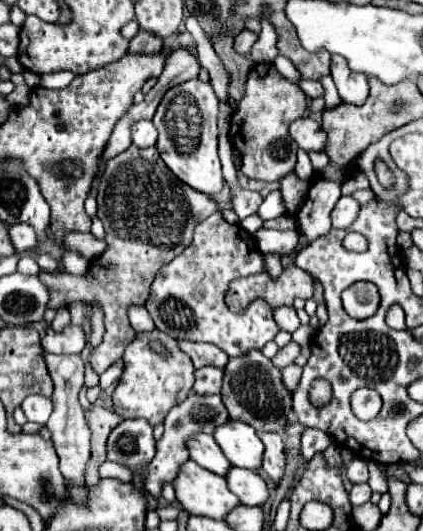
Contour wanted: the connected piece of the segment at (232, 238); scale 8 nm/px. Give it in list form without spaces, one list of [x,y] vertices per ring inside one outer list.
[[[213,214],[195,228],[195,238],[191,246],[187,246],[175,260],[171,260],[167,266],[163,266],[151,286],[151,304],[153,310],[149,310],[153,322],[157,328],[175,340],[193,340],[193,342],[211,342],[217,344],[219,348],[225,348],[229,356],[241,356],[249,348],[263,348],[267,340],[273,340],[279,332],[277,322],[273,320],[273,308],[265,304],[265,300],[253,300],[245,310],[241,312],[231,312],[225,304],[225,294],[229,290],[229,284],[235,278],[241,276],[251,276],[251,274],[263,274],[267,272],[265,268],[265,258],[259,252],[255,240],[251,238],[249,232],[245,232],[239,224],[229,224],[223,220],[221,214]]]

